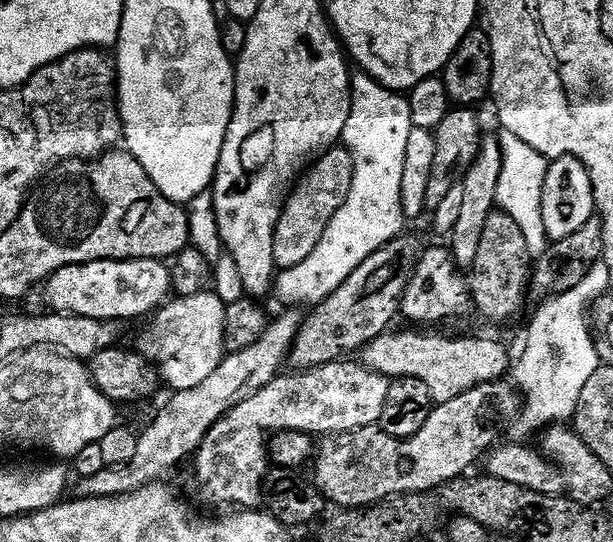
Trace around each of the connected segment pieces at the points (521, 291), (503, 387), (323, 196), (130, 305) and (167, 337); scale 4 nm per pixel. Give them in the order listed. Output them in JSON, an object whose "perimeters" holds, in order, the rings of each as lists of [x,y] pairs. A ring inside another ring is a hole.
{"perimeters":[[[[494,210],[486,222],[486,230],[482,230],[482,242],[478,245],[478,258],[474,258],[474,266],[470,270],[471,303],[488,320],[508,320],[516,315],[524,304],[524,295],[528,292],[528,260],[530,253],[526,238],[514,218],[501,210]]],[[[493,382],[480,384],[458,398],[437,403],[426,418],[418,434],[403,440],[392,436],[379,426],[359,428],[356,432],[337,435],[329,444],[320,444],[314,460],[316,466],[315,483],[324,493],[325,501],[341,504],[345,510],[359,510],[404,493],[431,492],[441,484],[463,477],[468,467],[487,453],[497,443],[496,435],[500,427],[508,426],[519,415],[522,405],[521,393],[511,383]]],[[[333,146],[324,153],[322,162],[309,167],[306,172],[308,181],[297,183],[291,189],[287,197],[284,210],[280,214],[280,221],[276,227],[276,250],[284,254],[288,243],[296,236],[296,231],[304,232],[296,240],[300,248],[307,249],[310,242],[315,241],[318,236],[317,229],[323,230],[328,225],[328,220],[334,218],[334,214],[344,202],[348,195],[348,186],[352,175],[352,153],[343,146]],[[308,228],[308,229],[307,229]],[[312,228],[316,228],[315,230]],[[308,239],[308,240],[307,240]]],[[[95,260],[89,264],[71,264],[65,268],[60,268],[47,277],[48,285],[45,286],[44,292],[48,295],[48,300],[53,304],[55,311],[60,314],[70,316],[89,316],[91,320],[114,320],[125,322],[124,320],[136,320],[139,316],[151,317],[169,299],[172,292],[172,274],[167,263],[159,260]]],[[[209,290],[173,299],[165,303],[151,321],[152,329],[144,340],[144,348],[154,359],[164,363],[164,380],[176,392],[185,392],[206,382],[206,378],[210,378],[224,361],[225,333],[230,325],[228,312],[214,293]]]]}

